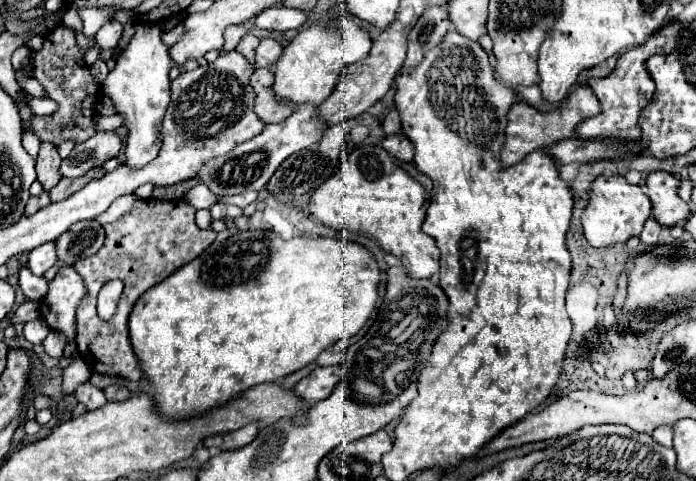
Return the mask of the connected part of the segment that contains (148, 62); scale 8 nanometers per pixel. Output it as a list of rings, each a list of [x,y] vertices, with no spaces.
[[[140,22],[130,44],[116,58],[116,68],[108,74],[108,78],[102,84],[102,90],[112,100],[116,114],[124,118],[124,128],[128,130],[126,164],[134,168],[142,168],[148,162],[152,162],[162,146],[160,122],[170,102],[168,72],[172,68],[172,60],[168,58],[168,46],[160,40],[160,34],[162,30],[156,24]]]

